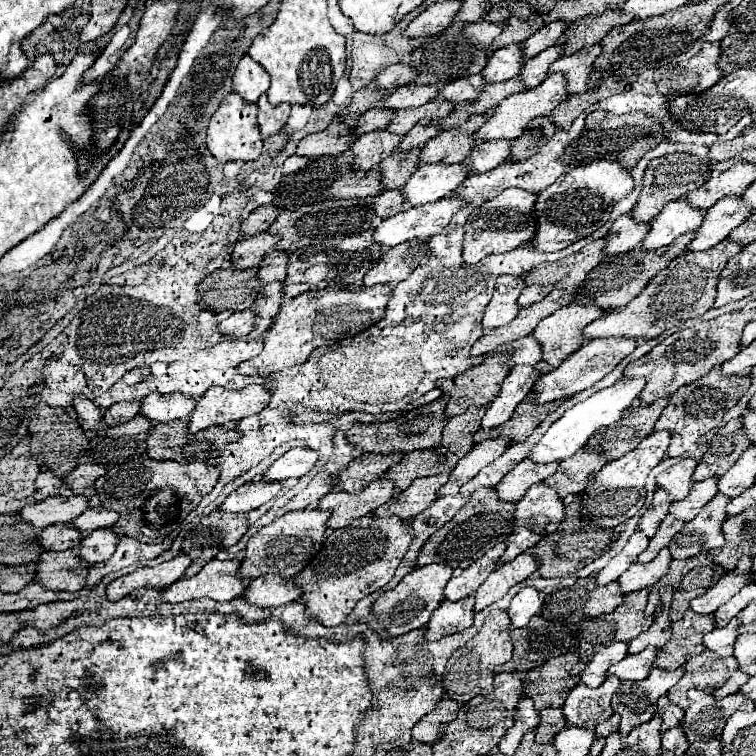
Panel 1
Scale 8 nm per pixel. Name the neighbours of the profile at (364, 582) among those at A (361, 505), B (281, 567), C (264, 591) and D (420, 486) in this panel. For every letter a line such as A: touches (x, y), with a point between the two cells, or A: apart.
A: touches (352, 522)
B: touches (316, 554)
C: touches (299, 586)
D: touches (392, 515)

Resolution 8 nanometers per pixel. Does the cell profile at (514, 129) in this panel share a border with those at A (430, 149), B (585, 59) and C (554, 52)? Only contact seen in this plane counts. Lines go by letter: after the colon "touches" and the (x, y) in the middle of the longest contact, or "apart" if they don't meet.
A: touches (481, 127)
B: touches (566, 77)
C: touches (540, 84)

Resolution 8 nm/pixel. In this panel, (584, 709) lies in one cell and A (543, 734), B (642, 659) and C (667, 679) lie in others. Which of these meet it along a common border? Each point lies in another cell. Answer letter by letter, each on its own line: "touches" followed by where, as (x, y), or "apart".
A: touches (564, 716)
B: touches (615, 676)
C: touches (612, 696)

